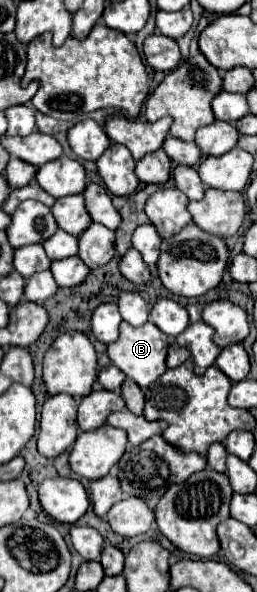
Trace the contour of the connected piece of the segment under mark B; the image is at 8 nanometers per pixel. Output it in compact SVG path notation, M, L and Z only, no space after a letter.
M123 321L119 327L119 339L107 345L107 355L115 367L119 367L129 379L133 379L141 389L145 389L167 371L165 367L167 347L169 347L167 335L163 335L163 331L159 331L153 323L131 327Z

